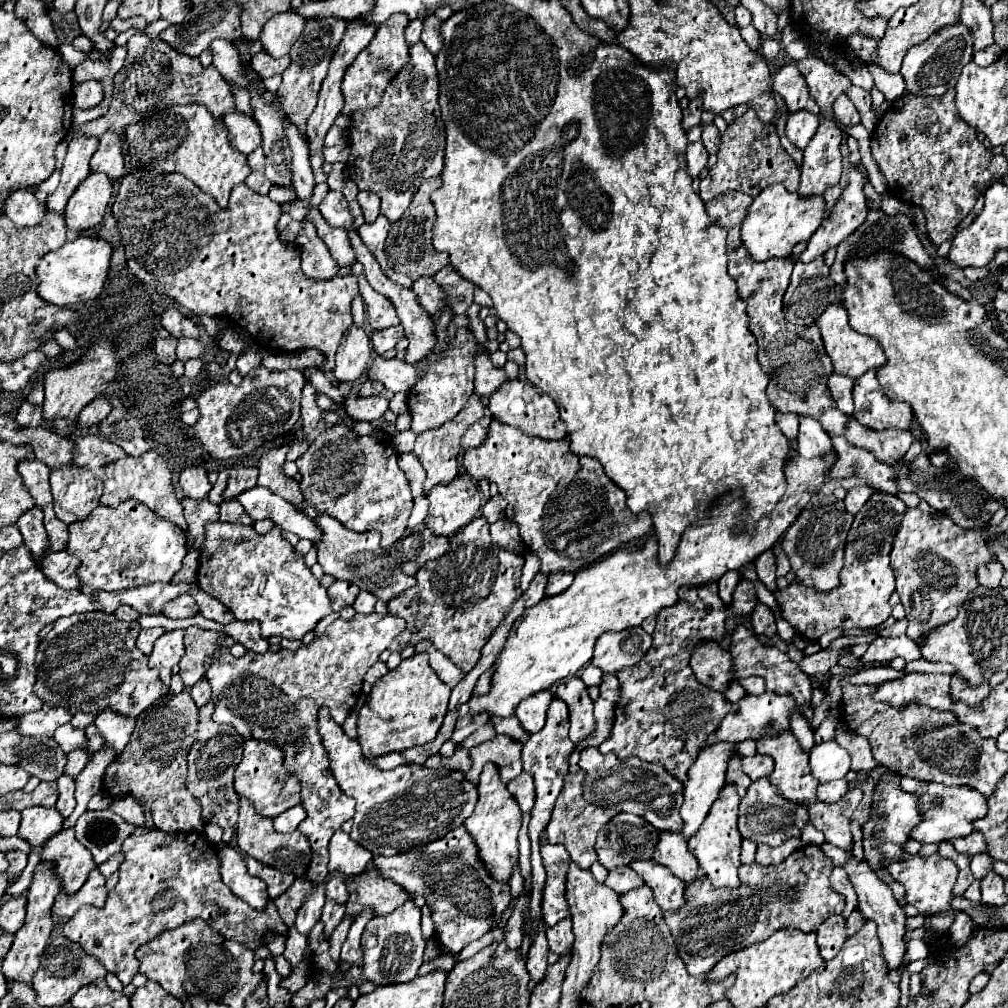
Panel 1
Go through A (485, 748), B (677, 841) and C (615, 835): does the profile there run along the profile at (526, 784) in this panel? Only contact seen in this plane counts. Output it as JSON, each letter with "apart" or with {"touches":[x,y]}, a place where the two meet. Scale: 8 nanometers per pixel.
{"A":{"touches":[514,777]},"B":"apart","C":"apart"}

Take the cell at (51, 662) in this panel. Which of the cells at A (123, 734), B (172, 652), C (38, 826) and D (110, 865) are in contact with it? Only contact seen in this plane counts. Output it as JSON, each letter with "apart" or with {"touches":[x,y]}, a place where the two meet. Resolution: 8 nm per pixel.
{"A":{"touches":[115,713]},"B":{"touches":[148,664]},"C":"apart","D":"apart"}

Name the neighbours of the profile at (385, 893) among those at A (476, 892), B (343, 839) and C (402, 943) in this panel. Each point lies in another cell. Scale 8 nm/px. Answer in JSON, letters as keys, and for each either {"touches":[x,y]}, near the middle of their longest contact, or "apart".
{"A":{"touches":[389,879]},"B":{"touches":[362,871]},"C":{"touches":[392,911]}}

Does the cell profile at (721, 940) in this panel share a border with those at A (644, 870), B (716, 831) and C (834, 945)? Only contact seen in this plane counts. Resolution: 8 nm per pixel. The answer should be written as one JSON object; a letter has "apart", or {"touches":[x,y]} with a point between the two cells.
{"A":{"touches":[682,905]},"B":{"touches":[723,887]},"C":{"touches":[827,918]}}

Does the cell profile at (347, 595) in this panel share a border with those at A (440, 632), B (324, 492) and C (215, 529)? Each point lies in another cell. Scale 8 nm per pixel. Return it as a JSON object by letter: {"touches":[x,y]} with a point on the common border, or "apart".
{"A":"apart","B":"apart","C":{"touches":[330,598]}}

